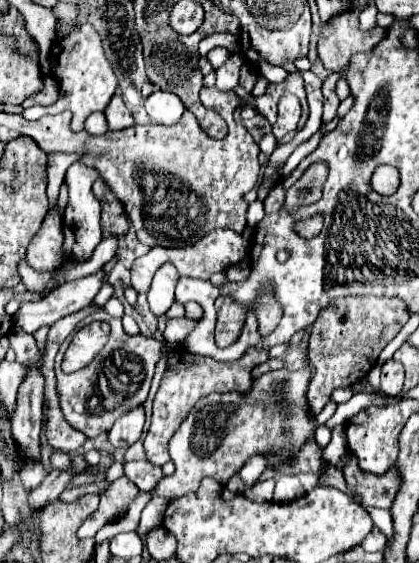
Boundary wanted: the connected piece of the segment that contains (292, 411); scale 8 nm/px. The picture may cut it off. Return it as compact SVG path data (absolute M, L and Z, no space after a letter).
M302 368L298 372L276 370L254 380L254 386L246 396L208 394L206 398L200 398L182 422L182 428L178 428L168 444L176 472L162 478L152 492L140 492L129 505L126 518L122 518L118 524L106 524L97 532L95 545L119 533L136 531L140 512L154 494L164 496L166 500L174 500L176 496L194 492L200 486L200 480L206 476L226 484L250 456L274 454L270 462L282 462L292 452L298 452L302 444L314 436L316 430L316 422L306 406L306 384L310 384L310 368Z

